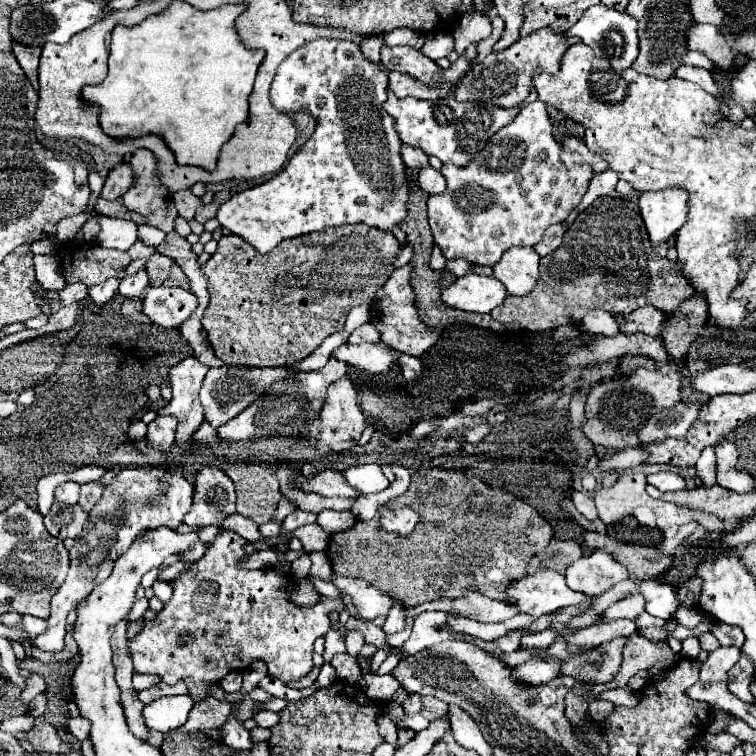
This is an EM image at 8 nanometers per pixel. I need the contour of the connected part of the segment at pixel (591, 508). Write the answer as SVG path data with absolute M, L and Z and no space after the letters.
M574 491L572 493L572 503L576 505L576 509L586 517L586 519L596 519L598 517L598 511L596 511L596 505L594 505L594 499L582 491Z

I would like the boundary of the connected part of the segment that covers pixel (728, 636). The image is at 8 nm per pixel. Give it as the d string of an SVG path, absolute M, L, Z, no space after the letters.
M719 622L713 626L712 632L720 641L720 645L736 645L736 647L744 645L744 633L734 625Z

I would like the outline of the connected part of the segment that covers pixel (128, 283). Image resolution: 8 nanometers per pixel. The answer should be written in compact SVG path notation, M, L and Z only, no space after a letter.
M140 269L136 275L122 279L118 291L124 297L130 297L130 299L142 299L144 293L146 293L146 287L148 287L148 275L146 275L144 269Z

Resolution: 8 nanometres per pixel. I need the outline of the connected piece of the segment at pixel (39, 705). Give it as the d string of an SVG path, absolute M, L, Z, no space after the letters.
M46 694L37 695L28 705L28 715L35 718L44 715L47 708L47 697Z

